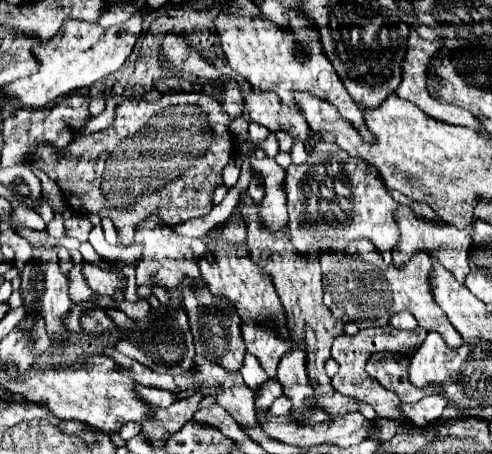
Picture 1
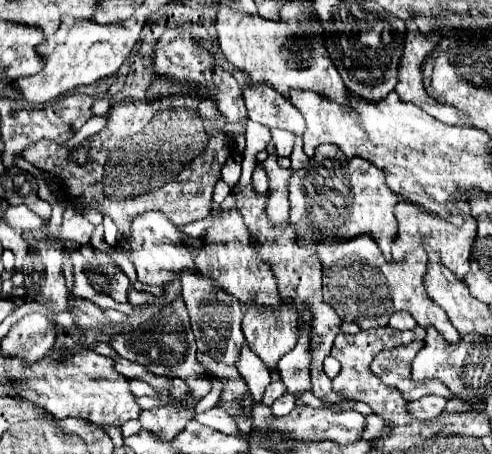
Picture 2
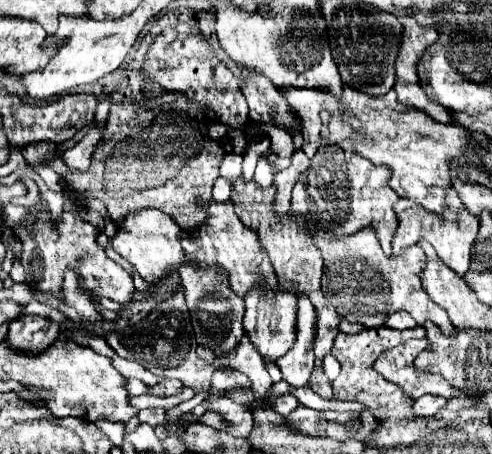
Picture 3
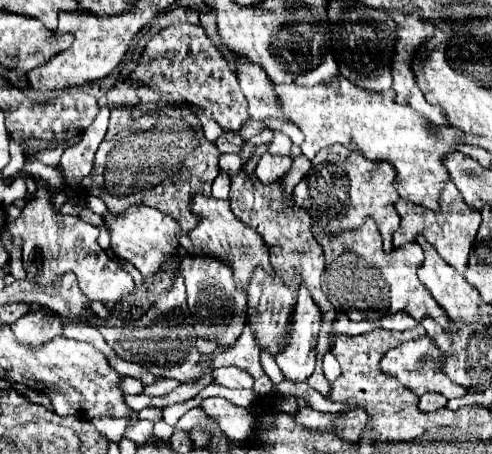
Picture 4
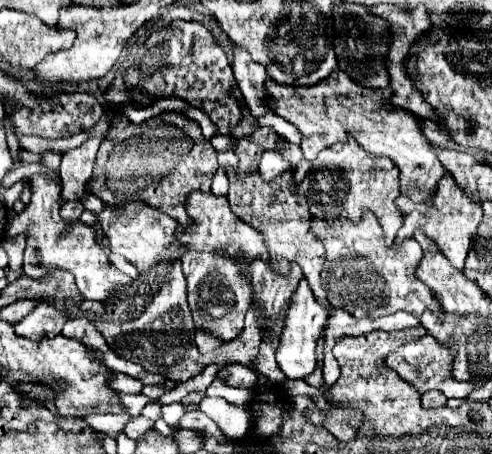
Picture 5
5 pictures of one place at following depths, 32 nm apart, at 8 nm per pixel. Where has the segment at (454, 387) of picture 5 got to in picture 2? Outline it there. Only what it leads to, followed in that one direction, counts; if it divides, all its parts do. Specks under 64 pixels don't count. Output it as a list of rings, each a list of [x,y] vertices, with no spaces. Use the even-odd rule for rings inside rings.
[[[410,342],[406,346],[398,346],[392,350],[384,350],[372,362],[372,372],[376,372],[386,384],[396,386],[408,402],[414,402],[426,394],[436,394],[444,398],[452,398],[452,392],[442,380],[422,380],[416,382],[412,378],[412,360],[416,352],[424,346],[424,342]]]

